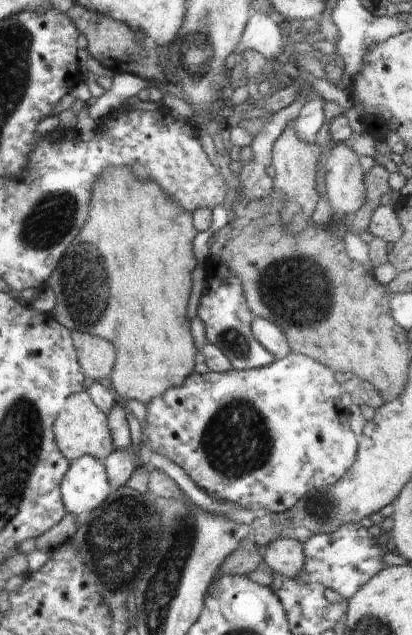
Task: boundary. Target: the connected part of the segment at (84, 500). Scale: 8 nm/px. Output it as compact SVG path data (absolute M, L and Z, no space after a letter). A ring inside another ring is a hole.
M88 455L71 461L60 483L65 512L76 516L98 508L111 491L103 463Z

